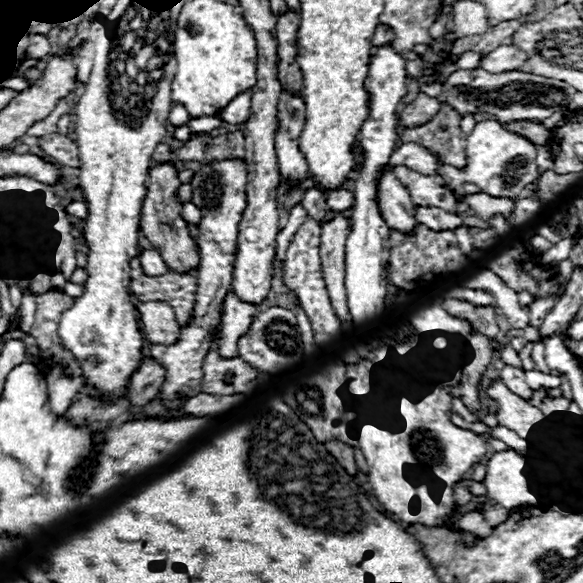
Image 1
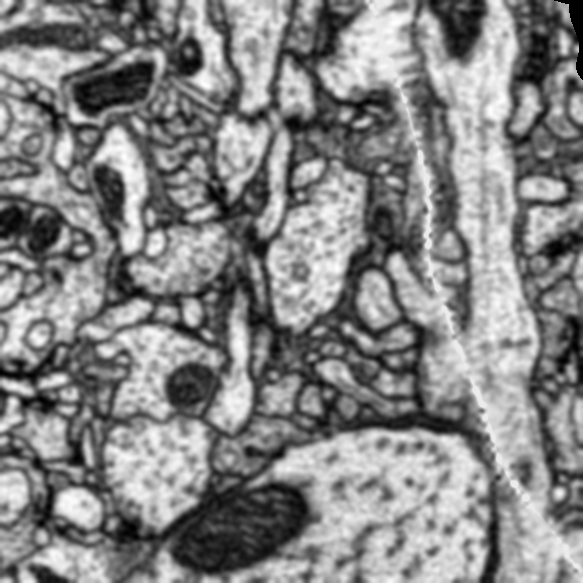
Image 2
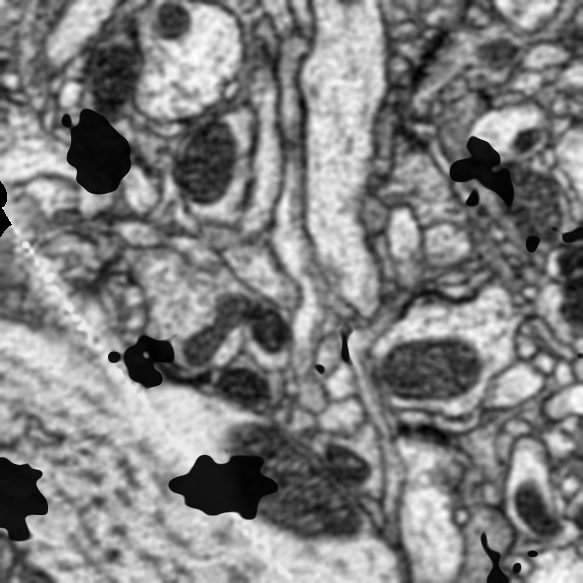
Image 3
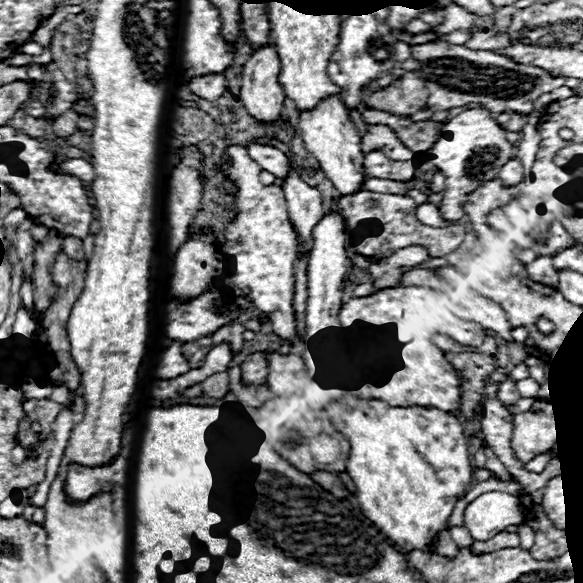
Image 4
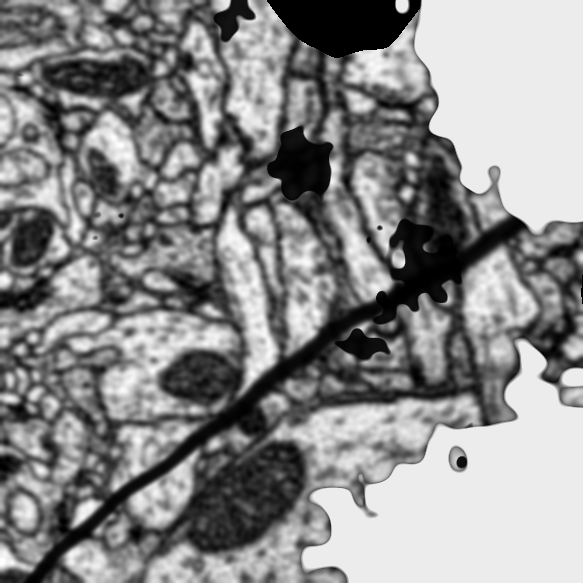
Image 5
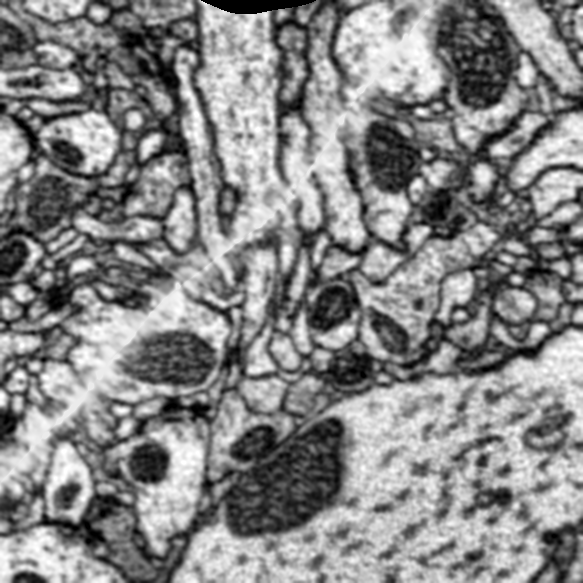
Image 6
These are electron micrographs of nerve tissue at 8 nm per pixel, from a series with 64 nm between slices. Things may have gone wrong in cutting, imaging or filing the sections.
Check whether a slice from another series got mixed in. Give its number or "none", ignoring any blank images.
none

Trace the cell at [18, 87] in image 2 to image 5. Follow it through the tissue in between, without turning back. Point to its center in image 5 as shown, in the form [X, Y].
[6, 78]

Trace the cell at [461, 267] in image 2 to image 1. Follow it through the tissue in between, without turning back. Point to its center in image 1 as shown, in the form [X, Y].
[176, 291]

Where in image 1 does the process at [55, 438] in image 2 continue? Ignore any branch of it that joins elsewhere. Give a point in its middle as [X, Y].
[550, 402]

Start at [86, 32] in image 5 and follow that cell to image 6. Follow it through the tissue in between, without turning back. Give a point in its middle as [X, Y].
[51, 55]

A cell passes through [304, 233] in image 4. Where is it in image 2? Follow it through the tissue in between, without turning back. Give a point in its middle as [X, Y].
[278, 167]

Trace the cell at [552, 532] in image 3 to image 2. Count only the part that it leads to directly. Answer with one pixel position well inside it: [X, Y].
[86, 513]

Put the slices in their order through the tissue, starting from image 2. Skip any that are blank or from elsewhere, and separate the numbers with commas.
2, 4, 5, 1, 6, 3

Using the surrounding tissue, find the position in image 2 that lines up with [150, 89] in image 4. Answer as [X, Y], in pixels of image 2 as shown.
[467, 89]

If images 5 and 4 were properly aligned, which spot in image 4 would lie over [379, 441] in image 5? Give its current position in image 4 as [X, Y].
[168, 445]

